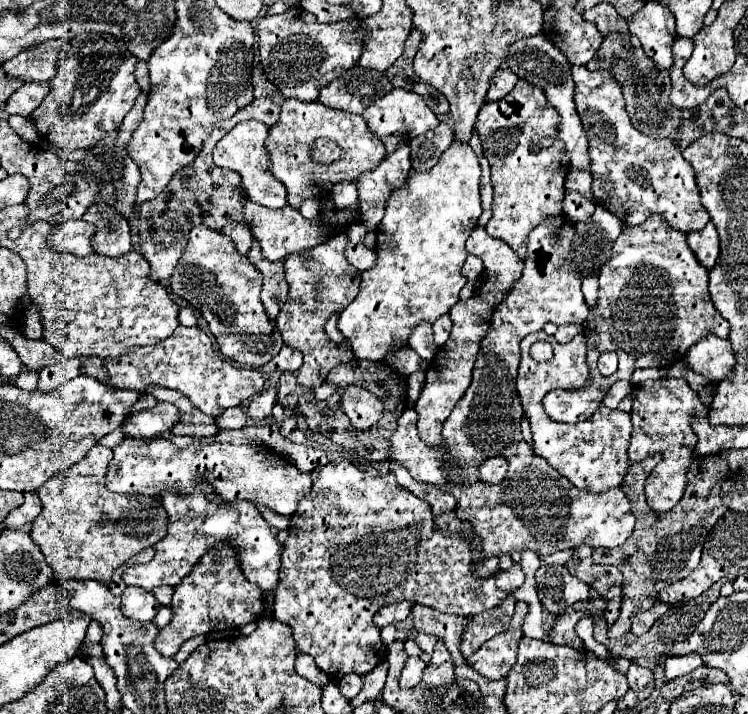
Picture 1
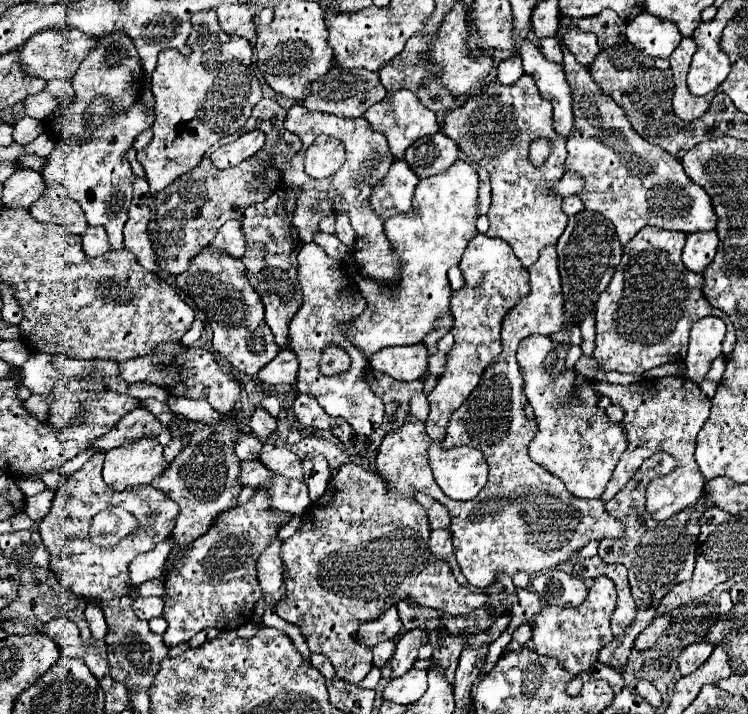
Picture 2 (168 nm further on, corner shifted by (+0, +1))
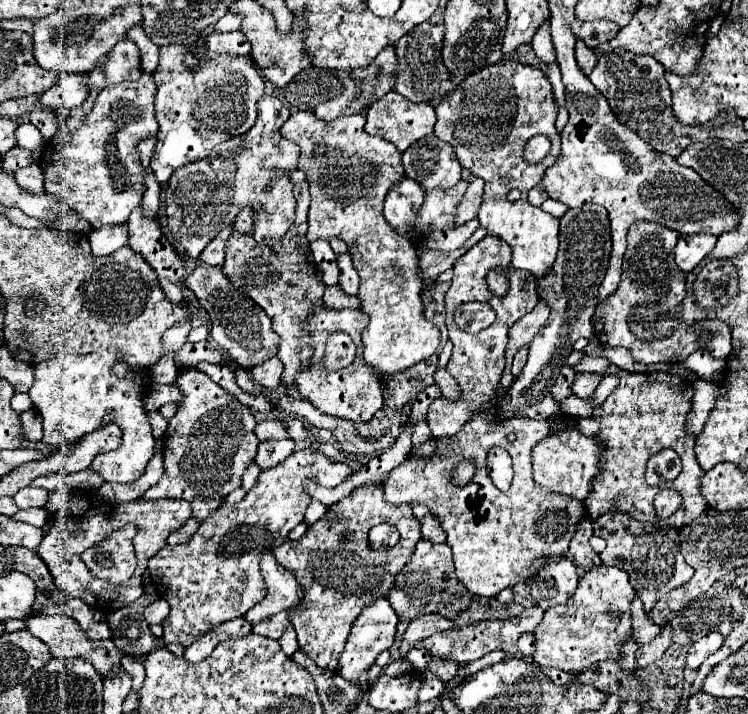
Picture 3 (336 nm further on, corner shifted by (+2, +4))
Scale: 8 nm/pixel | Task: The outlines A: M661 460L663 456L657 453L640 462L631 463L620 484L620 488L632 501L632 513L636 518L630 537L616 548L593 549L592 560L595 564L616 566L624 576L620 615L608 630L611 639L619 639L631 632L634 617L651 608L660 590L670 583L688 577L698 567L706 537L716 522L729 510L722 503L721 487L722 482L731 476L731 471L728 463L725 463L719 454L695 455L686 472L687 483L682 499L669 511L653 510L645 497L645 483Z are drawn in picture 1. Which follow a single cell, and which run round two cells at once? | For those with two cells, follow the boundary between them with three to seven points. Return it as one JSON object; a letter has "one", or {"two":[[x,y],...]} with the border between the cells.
{"A":"one"}

